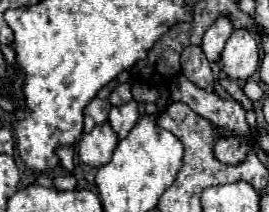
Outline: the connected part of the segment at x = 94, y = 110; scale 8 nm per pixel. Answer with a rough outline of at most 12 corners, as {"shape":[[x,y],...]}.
{"shape":[[93,99],[85,107],[85,133],[105,123],[111,103]]}

